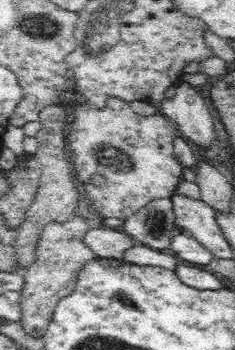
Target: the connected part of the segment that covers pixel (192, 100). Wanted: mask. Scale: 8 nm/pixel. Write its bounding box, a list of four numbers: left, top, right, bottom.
[156,82,216,147]

